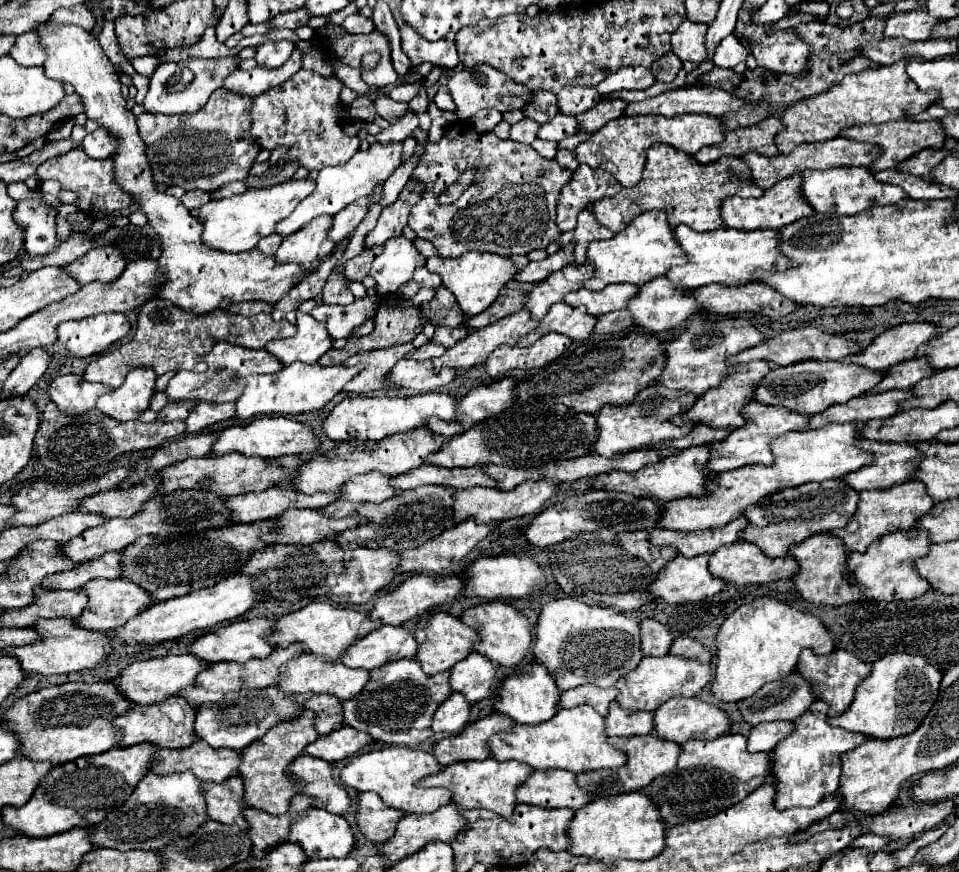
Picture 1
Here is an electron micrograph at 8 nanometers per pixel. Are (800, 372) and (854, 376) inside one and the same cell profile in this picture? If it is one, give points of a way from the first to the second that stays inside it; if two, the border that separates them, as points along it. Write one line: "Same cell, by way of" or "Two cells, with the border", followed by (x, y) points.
Same cell, by way of (804, 369)

